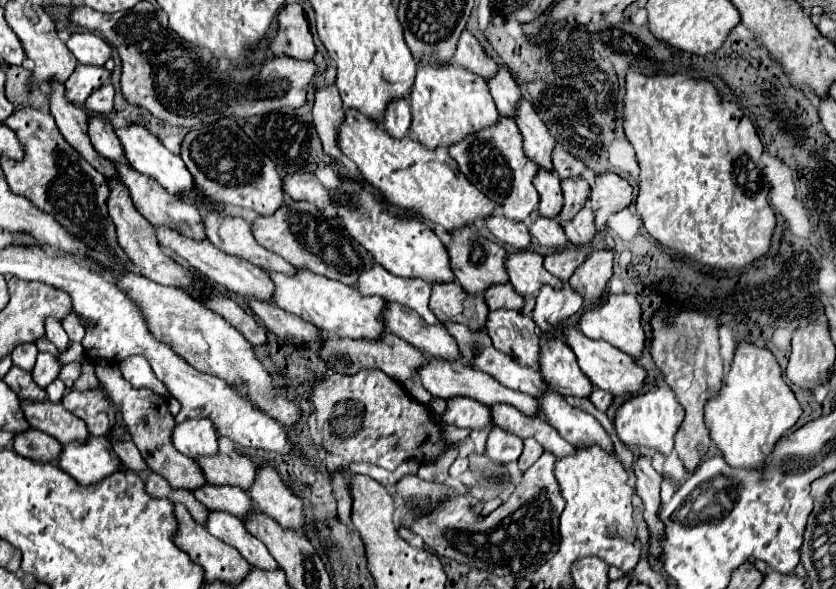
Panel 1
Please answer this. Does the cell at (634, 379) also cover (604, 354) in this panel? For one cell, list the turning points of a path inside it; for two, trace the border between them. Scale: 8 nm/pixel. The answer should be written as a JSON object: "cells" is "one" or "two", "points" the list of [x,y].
{"cells":"one","points":[[621,368]]}

